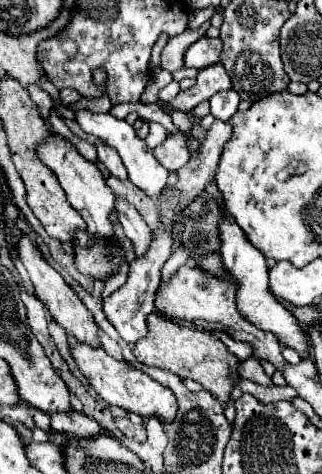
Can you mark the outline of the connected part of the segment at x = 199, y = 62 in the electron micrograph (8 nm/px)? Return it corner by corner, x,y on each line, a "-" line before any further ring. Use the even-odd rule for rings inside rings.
198,39
196,43
192,43
186,53
184,53
184,67
194,67
194,69
204,69
210,67
214,63
220,61
220,51
222,51
222,43
220,39

